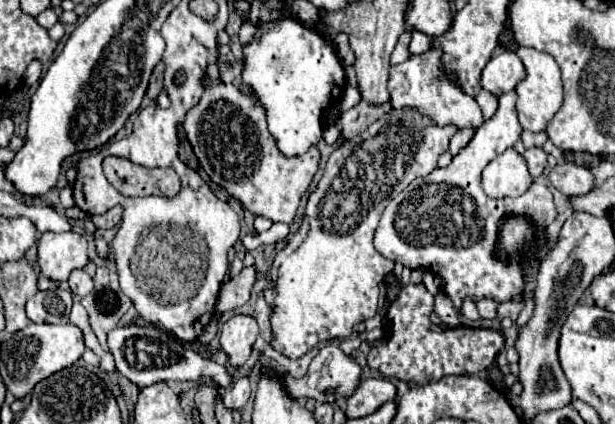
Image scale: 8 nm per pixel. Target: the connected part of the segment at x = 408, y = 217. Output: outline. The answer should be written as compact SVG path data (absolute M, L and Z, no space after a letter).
M515 92L503 94L495 116L477 128L473 140L453 156L449 166L435 168L429 176L413 180L403 192L389 200L375 230L375 248L379 254L411 270L423 268L443 278L443 290L451 298L457 314L461 314L465 298L473 302L483 298L507 302L523 292L527 270L525 256L519 262L503 262L495 254L501 218L511 214L529 216L539 228L547 228L557 218L553 194L545 184L535 182L527 194L515 198L491 198L481 188L483 168L513 146L523 132L517 120L515 100Z

